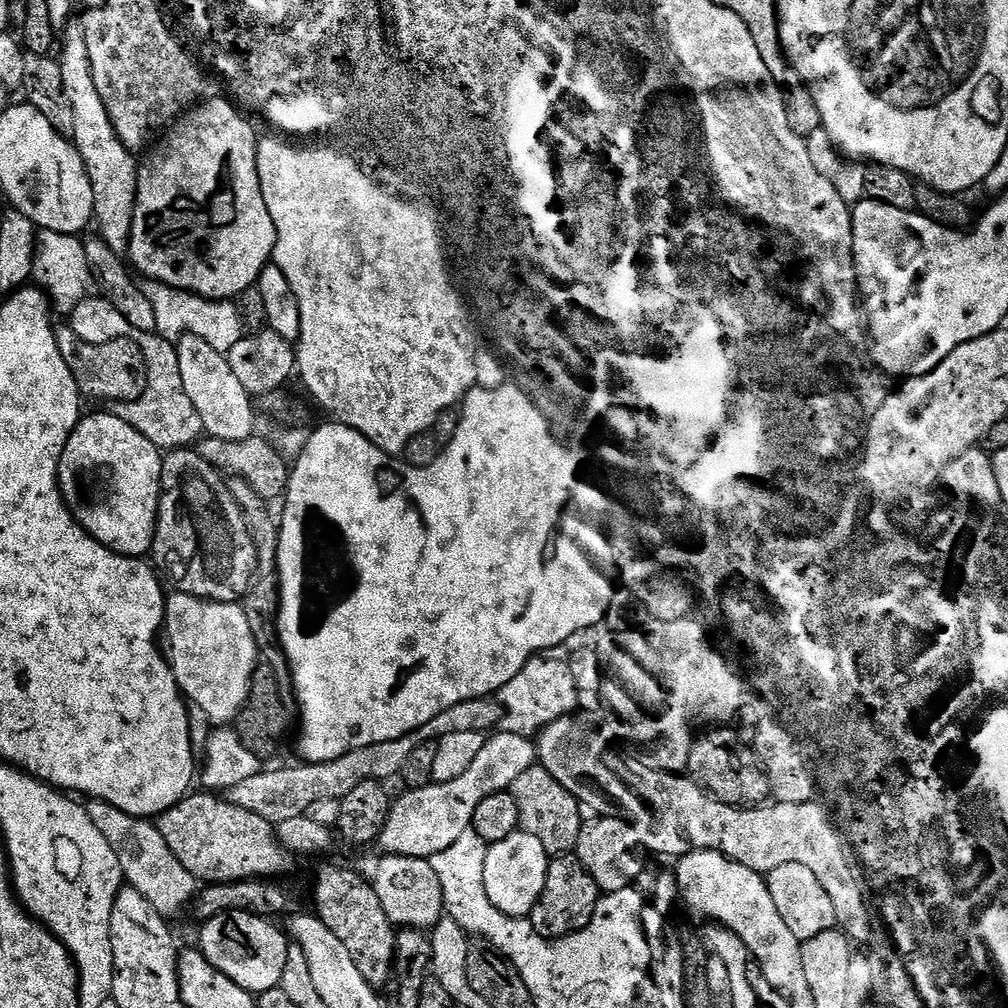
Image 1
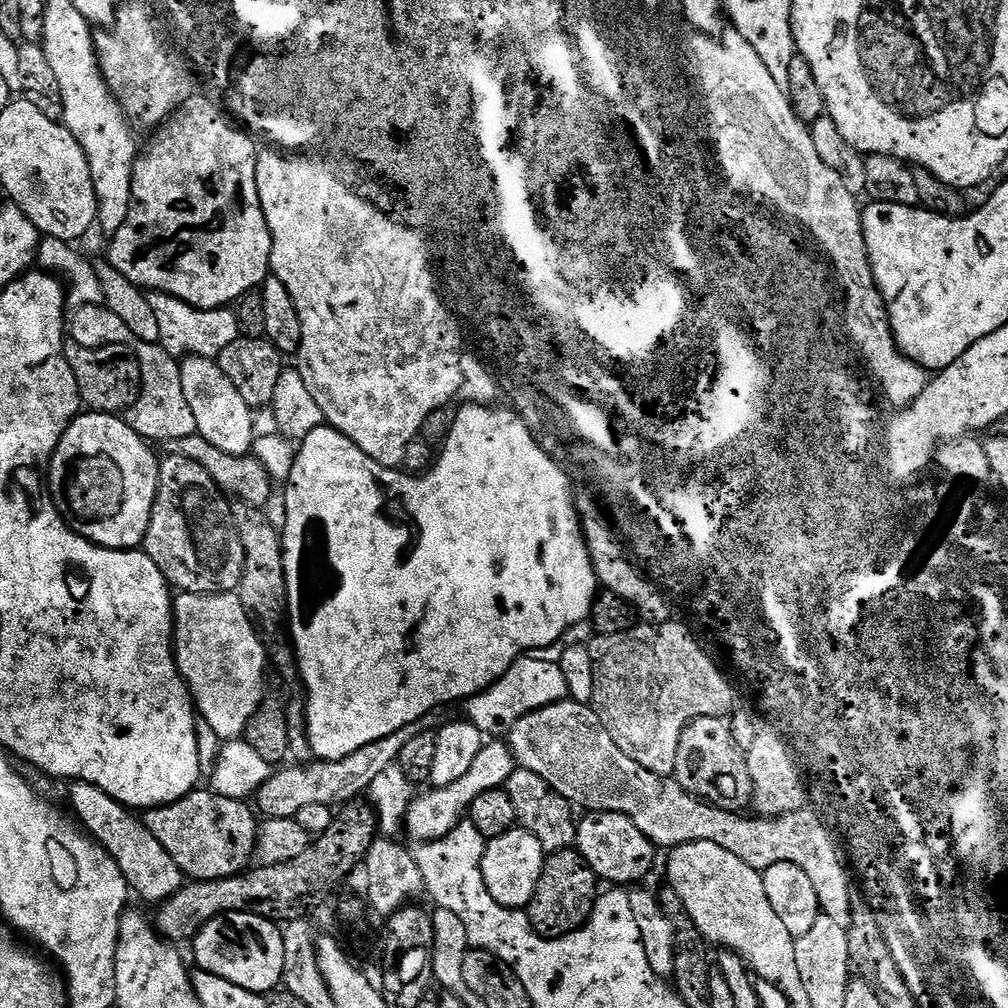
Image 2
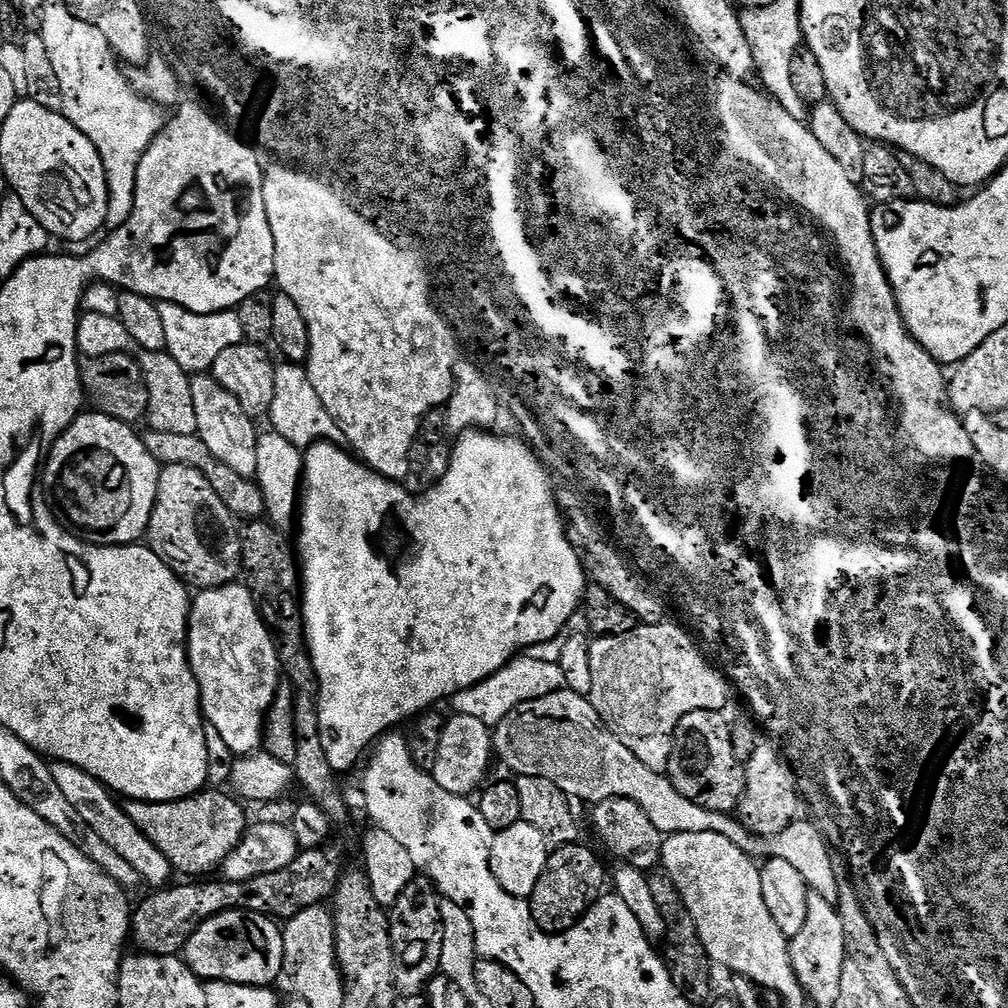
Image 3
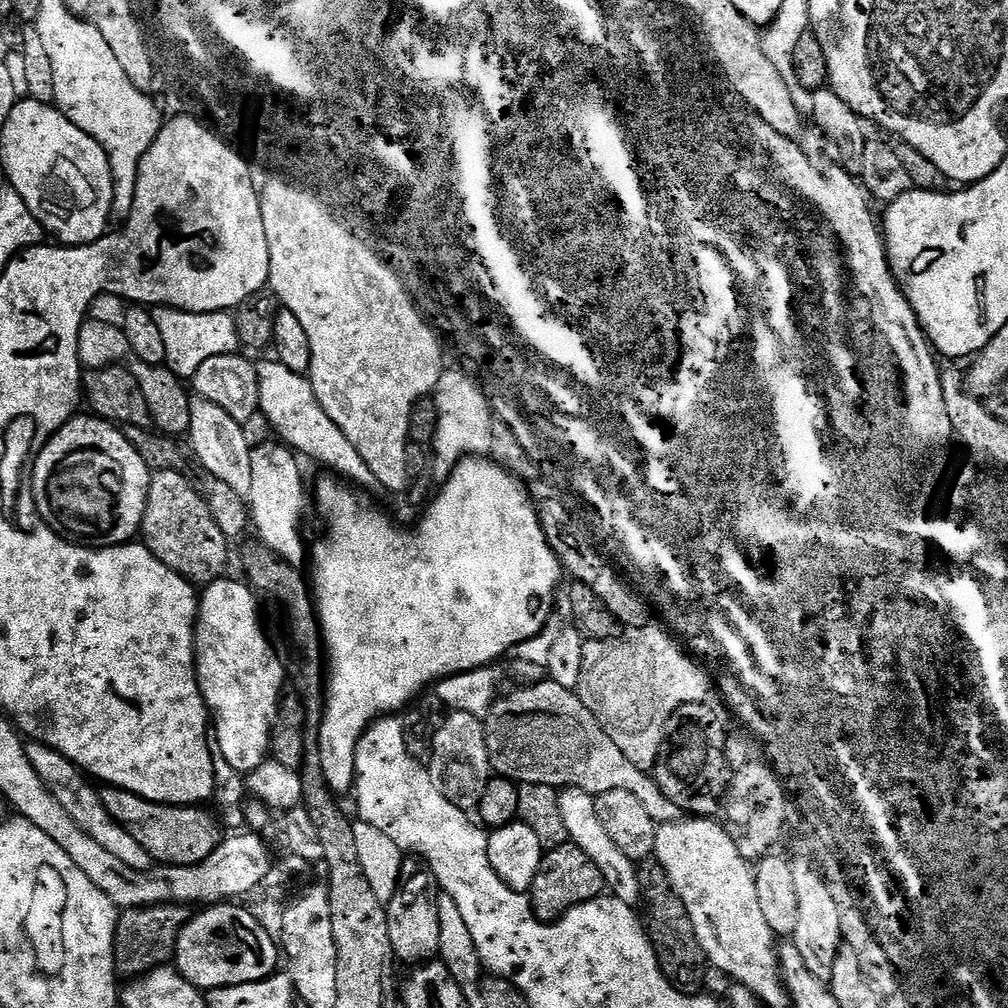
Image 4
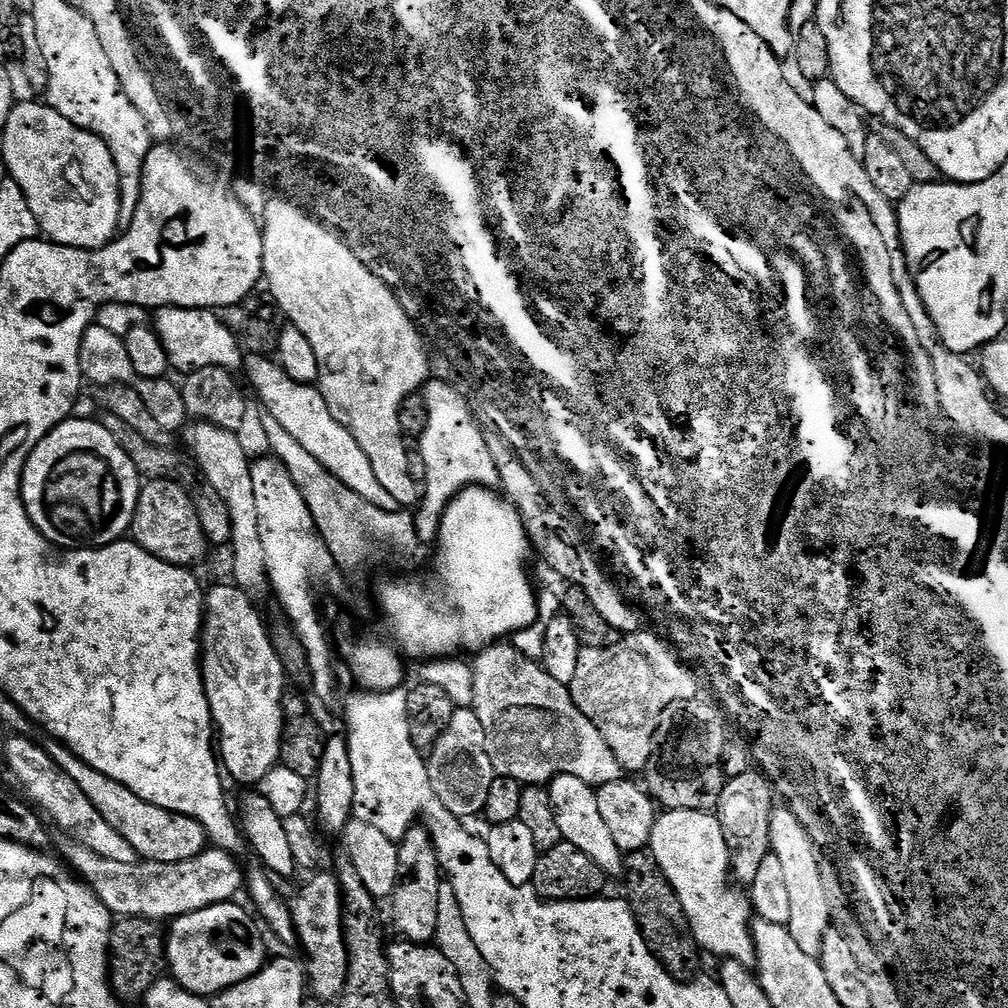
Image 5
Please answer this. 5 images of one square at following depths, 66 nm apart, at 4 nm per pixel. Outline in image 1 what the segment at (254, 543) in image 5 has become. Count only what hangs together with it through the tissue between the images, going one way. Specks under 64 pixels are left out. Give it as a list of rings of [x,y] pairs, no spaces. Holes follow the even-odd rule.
[[[189,335],[180,337],[176,344],[176,353],[178,354],[178,367],[182,370],[182,386],[186,386],[186,394],[190,397],[190,402],[194,402],[194,410],[198,410],[198,418],[202,418],[205,433],[214,438],[222,438],[226,442],[238,442],[253,435],[252,423],[256,420],[255,414],[252,413],[254,400],[248,395],[246,386],[242,386],[242,382],[238,382],[234,370],[230,370],[227,355],[214,350],[214,346],[210,346],[210,342]]]

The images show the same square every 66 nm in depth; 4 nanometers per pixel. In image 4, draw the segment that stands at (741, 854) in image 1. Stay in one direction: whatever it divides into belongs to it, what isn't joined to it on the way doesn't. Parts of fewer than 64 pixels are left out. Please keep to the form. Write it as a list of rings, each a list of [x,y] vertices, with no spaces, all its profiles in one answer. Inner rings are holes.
[[[550,678],[528,682],[520,687],[524,688],[516,688],[505,696],[503,693],[488,709],[487,717],[483,721],[492,771],[497,777],[514,780],[520,784],[548,784],[557,790],[577,788],[586,790],[595,797],[610,790],[626,790],[646,806],[647,813],[657,826],[681,819],[680,808],[674,806],[674,802],[670,802],[666,794],[662,794],[655,779],[647,771],[634,766],[634,763],[618,750],[618,746],[610,740],[610,735],[606,734],[606,730],[582,704],[573,689],[558,686]]]

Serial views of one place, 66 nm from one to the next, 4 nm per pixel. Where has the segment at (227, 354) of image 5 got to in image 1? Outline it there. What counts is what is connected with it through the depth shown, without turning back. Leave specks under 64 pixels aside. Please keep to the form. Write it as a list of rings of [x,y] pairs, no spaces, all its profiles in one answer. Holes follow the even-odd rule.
[[[149,279],[140,284],[140,289],[146,298],[150,298],[150,306],[154,306],[155,333],[164,340],[176,342],[181,336],[197,336],[210,342],[214,350],[227,354],[246,334],[242,318],[232,300],[207,300],[205,296],[196,296],[192,292],[183,292]]]

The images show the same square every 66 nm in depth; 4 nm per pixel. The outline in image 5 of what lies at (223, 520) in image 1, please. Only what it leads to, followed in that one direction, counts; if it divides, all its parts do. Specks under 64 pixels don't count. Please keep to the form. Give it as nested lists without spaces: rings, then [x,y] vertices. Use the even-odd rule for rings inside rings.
[[[148,480],[140,490],[130,536],[137,546],[154,554],[154,558],[191,569],[196,566],[192,564],[203,562],[210,545],[189,489],[184,487],[183,483],[175,480]]]

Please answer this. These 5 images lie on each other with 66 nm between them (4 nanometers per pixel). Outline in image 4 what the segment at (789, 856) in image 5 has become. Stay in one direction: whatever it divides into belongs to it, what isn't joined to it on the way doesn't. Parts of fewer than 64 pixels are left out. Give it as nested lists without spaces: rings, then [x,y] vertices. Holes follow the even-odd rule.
[[[811,859],[791,861],[794,874],[794,891],[798,894],[798,926],[794,926],[790,940],[796,945],[806,970],[820,980],[831,981],[836,951],[842,946],[839,930],[839,912],[828,883]]]

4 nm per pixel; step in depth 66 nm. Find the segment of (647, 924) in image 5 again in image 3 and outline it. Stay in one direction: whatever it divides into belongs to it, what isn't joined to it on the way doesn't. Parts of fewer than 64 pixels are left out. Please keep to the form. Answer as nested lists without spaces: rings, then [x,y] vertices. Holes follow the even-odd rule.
[[[653,871],[648,876],[648,882],[650,894],[654,894],[654,903],[658,906],[658,914],[664,919],[666,929],[662,941],[663,947],[665,946],[662,948],[662,959],[668,965],[668,973],[674,986],[678,986],[678,990],[692,1005],[700,1006],[704,999],[705,1001],[709,999],[708,968],[710,969],[710,961],[696,933],[694,918],[686,910],[686,902],[682,902],[674,882],[663,871]]]

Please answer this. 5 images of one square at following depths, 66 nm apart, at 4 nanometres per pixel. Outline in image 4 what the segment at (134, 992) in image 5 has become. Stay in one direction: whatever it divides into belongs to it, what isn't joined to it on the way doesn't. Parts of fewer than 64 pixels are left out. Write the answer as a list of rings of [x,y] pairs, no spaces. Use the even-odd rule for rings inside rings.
[[[151,904],[149,908],[125,908],[116,923],[116,970],[121,977],[139,978],[156,968],[173,963],[176,955],[176,940],[190,919],[190,912],[182,904]]]

